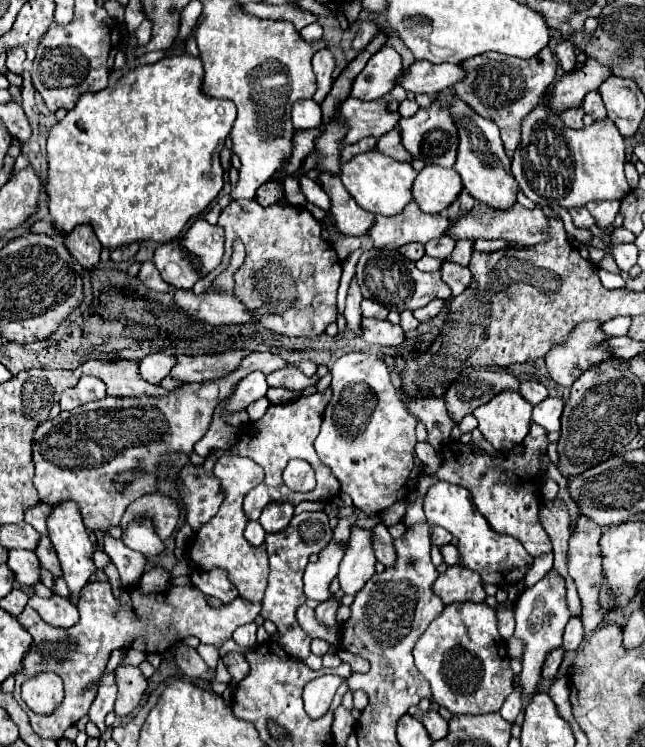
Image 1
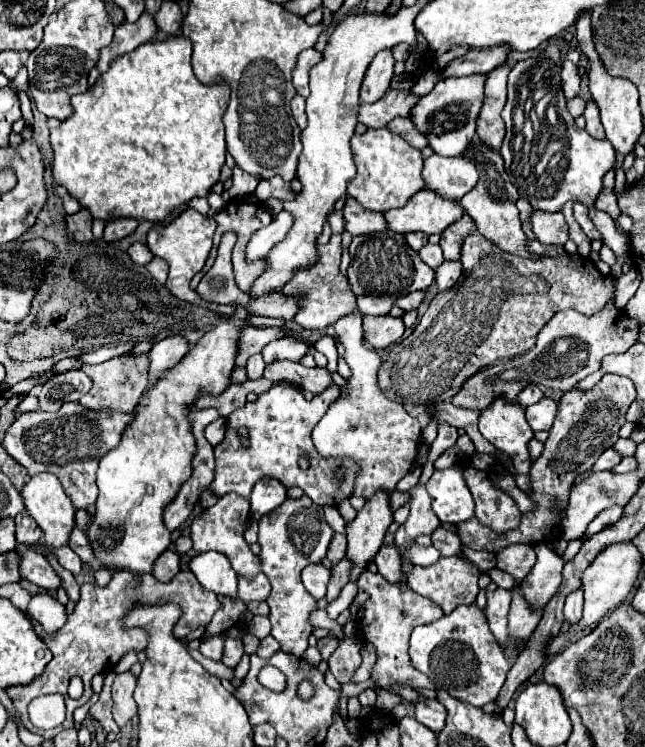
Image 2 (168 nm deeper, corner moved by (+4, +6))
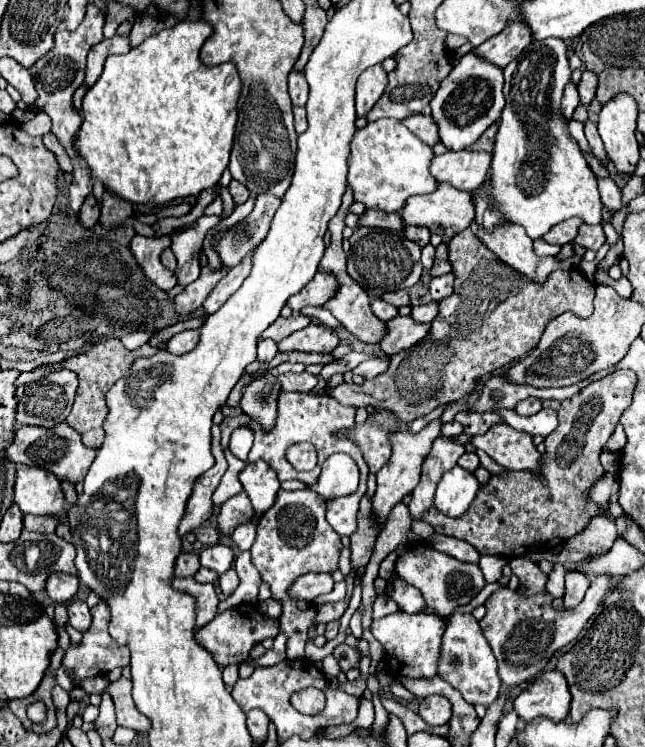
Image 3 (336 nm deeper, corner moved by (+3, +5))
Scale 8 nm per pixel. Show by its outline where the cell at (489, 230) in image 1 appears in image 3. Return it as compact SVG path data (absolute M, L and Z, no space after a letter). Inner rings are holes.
M568 219L564 223L558 223L556 227L552 227L552 231L548 231L544 235L544 241L546 243L554 243L554 245L566 245L566 243L572 243L576 233L578 233L578 227L582 225L584 221L582 219Z

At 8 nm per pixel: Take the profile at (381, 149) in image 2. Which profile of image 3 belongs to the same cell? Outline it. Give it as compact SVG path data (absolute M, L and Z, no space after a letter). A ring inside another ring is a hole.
M378 119L368 123L356 131L356 137L352 137L350 143L348 183L354 189L354 199L370 209L398 213L408 197L436 191L438 181L430 173L432 157L432 147L416 139L402 121Z

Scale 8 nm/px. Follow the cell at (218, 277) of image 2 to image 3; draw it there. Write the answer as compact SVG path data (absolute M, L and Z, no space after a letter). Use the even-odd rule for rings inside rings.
M318 271L314 275L312 283L308 283L308 287L304 287L304 291L300 291L288 299L288 305L292 307L292 311L300 311L306 305L324 305L328 299L332 299L332 295L336 295L338 287L340 285L336 283L336 277L332 273Z

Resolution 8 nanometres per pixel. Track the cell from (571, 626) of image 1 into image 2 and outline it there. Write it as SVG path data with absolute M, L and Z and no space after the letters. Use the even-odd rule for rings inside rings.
M581 588L567 596L563 614L565 614L565 620L569 626L575 626L579 622L579 618L583 616L583 590Z

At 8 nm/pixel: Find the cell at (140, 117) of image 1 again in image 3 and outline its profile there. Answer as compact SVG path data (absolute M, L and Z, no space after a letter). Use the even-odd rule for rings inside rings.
M180 21L170 29L162 29L154 35L150 35L148 39L144 39L140 43L140 47L130 49L126 55L110 55L104 63L104 73L100 75L100 79L96 81L96 85L84 95L84 103L82 103L82 115L84 115L84 123L76 135L76 151L78 155L88 163L92 177L98 177L104 183L104 189L116 193L118 197L132 201L132 203L170 203L172 199L184 199L184 197L198 197L202 191L214 187L220 181L222 171L228 167L228 157L230 157L230 149L234 143L234 133L236 133L236 119L238 119L238 111L236 111L236 103L242 91L242 81L238 75L238 69L234 63L222 63L222 65L214 65L208 67L200 61L200 49L204 45L204 41L212 35L212 25L208 21Z

